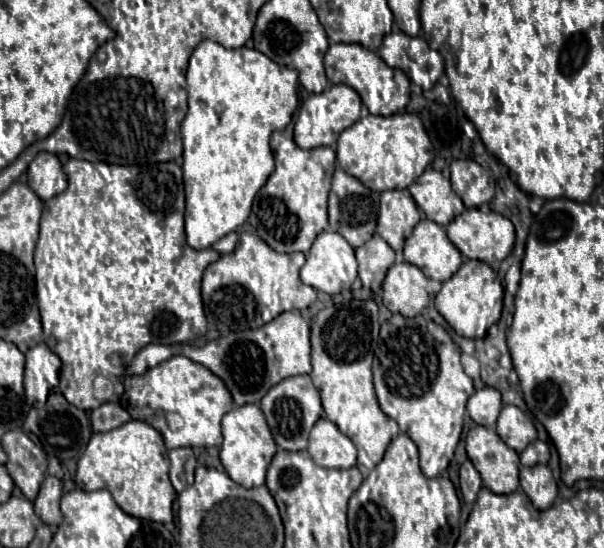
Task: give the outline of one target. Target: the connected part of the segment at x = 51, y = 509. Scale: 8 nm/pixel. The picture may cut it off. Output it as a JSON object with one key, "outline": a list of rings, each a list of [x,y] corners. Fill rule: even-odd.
{"outline":[[[47,475],[45,481],[41,483],[37,499],[33,501],[33,507],[35,507],[37,515],[41,517],[41,521],[47,523],[47,525],[51,525],[51,527],[57,527],[61,523],[61,519],[63,519],[61,509],[59,509],[61,487],[63,485],[61,485],[61,481],[57,477]]]}

